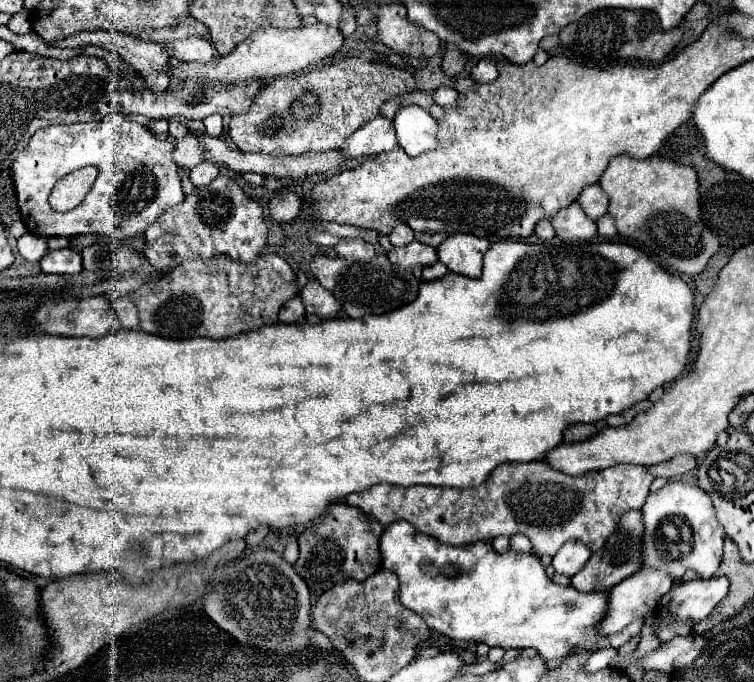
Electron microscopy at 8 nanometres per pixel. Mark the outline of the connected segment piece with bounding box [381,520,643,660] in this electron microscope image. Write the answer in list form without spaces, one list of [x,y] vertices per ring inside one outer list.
[[[399,520],[387,526],[381,534],[381,558],[383,568],[397,572],[399,576],[399,600],[405,608],[419,614],[431,630],[457,638],[457,640],[473,640],[473,642],[485,642],[487,646],[501,646],[501,648],[535,648],[541,658],[553,660],[563,658],[571,650],[575,652],[593,652],[599,648],[619,648],[625,642],[629,642],[633,636],[639,634],[639,626],[643,626],[641,620],[631,622],[623,632],[615,636],[597,636],[593,632],[593,626],[605,616],[607,606],[607,592],[589,592],[581,594],[573,590],[573,586],[559,586],[553,584],[543,564],[533,554],[523,554],[515,550],[507,550],[503,554],[495,552],[489,542],[475,542],[467,546],[449,546],[433,536],[421,534],[411,528],[409,522]]]

